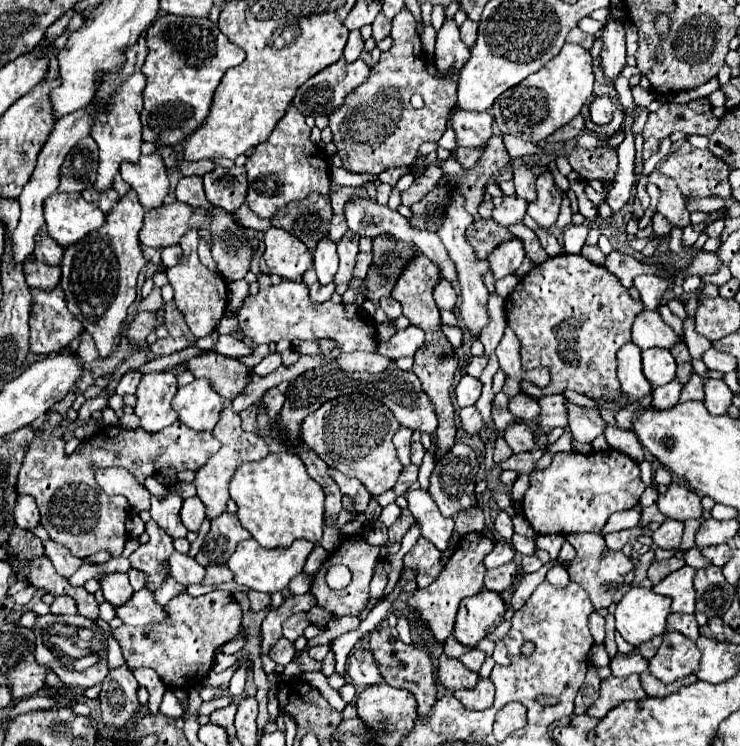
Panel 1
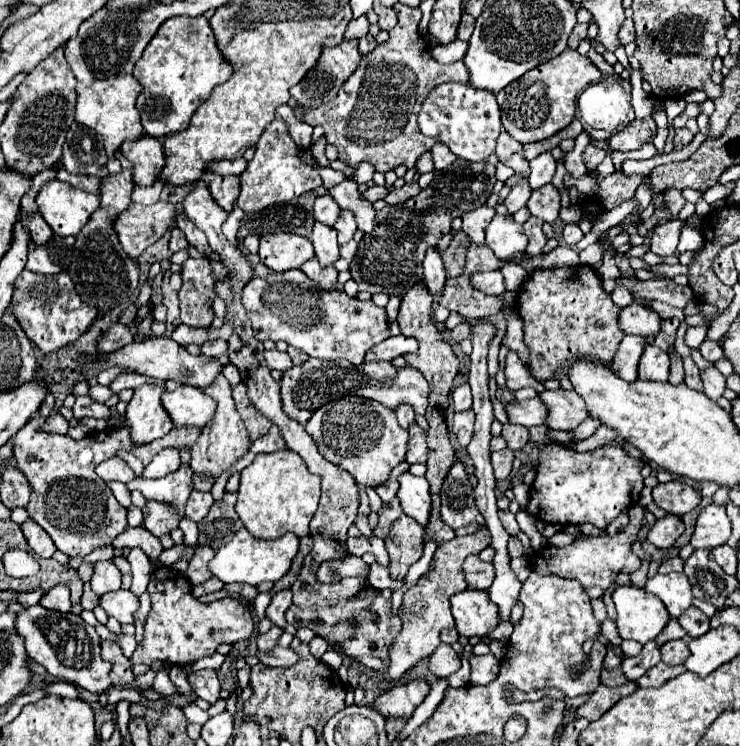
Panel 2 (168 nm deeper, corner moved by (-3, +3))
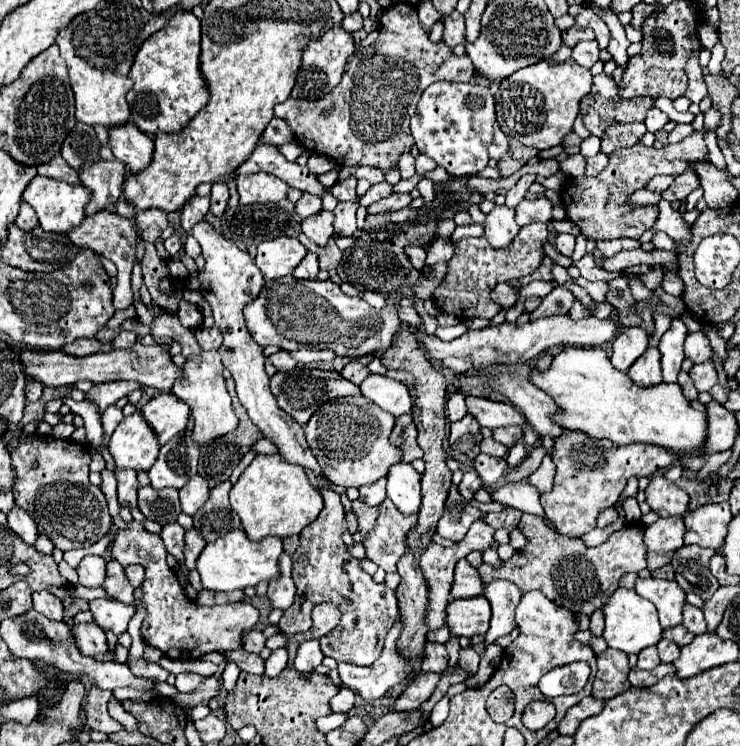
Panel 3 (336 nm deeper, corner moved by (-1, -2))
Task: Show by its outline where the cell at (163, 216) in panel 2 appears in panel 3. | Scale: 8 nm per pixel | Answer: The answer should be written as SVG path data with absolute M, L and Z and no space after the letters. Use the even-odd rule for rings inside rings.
M99 211L97 215L85 217L79 227L73 227L73 231L67 231L67 237L71 239L73 245L77 245L77 247L89 247L89 249L97 251L101 257L107 257L109 261L113 261L117 265L119 275L117 275L117 285L113 289L115 309L127 309L129 305L133 305L131 267L133 267L133 261L135 261L135 245L139 241L135 221L123 219L123 217L113 215L109 211Z

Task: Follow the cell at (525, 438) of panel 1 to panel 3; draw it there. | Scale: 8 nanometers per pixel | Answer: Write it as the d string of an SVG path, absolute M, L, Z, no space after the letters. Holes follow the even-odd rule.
M511 425L511 427L499 427L499 429L493 431L493 439L499 441L499 443L503 443L503 445L507 445L507 447L513 447L517 441L523 439L523 429L515 427L515 425Z

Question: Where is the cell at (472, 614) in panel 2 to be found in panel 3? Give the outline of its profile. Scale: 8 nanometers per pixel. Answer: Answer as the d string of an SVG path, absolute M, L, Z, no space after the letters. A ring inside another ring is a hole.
M483 595L455 599L447 605L447 627L457 637L481 635L489 629L489 615L489 601Z

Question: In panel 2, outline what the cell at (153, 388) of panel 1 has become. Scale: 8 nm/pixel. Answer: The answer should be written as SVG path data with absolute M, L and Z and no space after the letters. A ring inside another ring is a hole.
M143 384L135 388L135 394L125 412L127 426L131 428L135 442L153 442L157 438L163 438L173 428L173 420L161 404L163 394L165 386L159 384Z

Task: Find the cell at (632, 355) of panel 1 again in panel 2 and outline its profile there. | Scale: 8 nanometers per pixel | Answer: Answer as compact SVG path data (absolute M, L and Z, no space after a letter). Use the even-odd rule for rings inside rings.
M625 336L619 344L619 350L613 358L613 364L611 364L611 370L627 380L627 382L635 382L639 376L637 376L637 366L639 366L639 358L643 354L643 346L645 346L645 340L639 338L639 336Z

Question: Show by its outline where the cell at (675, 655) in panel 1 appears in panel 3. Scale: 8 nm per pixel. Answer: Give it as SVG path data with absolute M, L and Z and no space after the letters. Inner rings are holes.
M661 639L657 643L657 647L659 647L659 657L665 663L673 663L677 659L677 655L679 655L679 645L673 643L673 641L669 641L669 639Z

